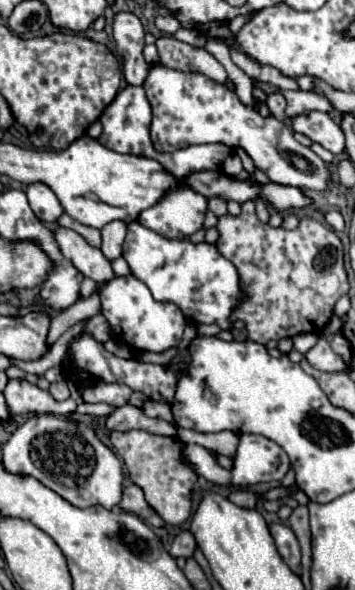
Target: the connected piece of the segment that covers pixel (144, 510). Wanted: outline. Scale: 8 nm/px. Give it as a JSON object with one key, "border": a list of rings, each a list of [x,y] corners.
{"border":[[[130,484],[128,488],[124,488],[124,494],[122,494],[122,500],[120,500],[118,508],[140,516],[150,526],[158,526],[158,528],[164,526],[164,520],[152,510],[152,506],[144,498],[144,492],[136,484]]]}

